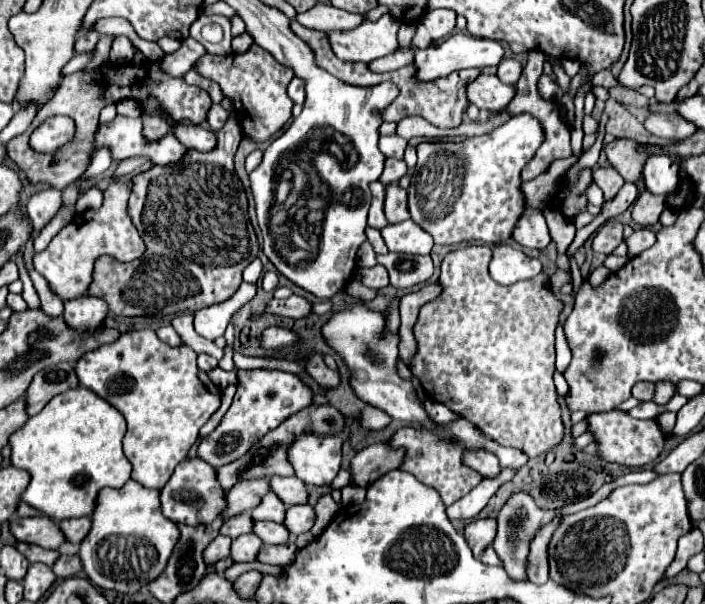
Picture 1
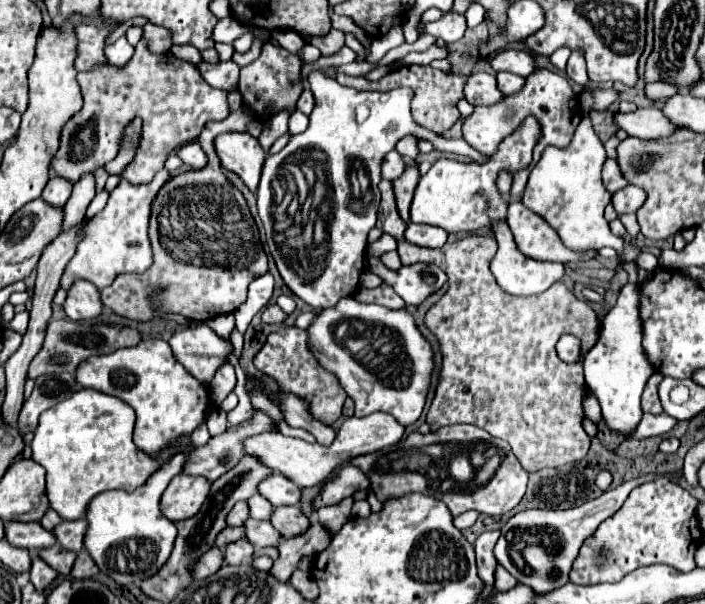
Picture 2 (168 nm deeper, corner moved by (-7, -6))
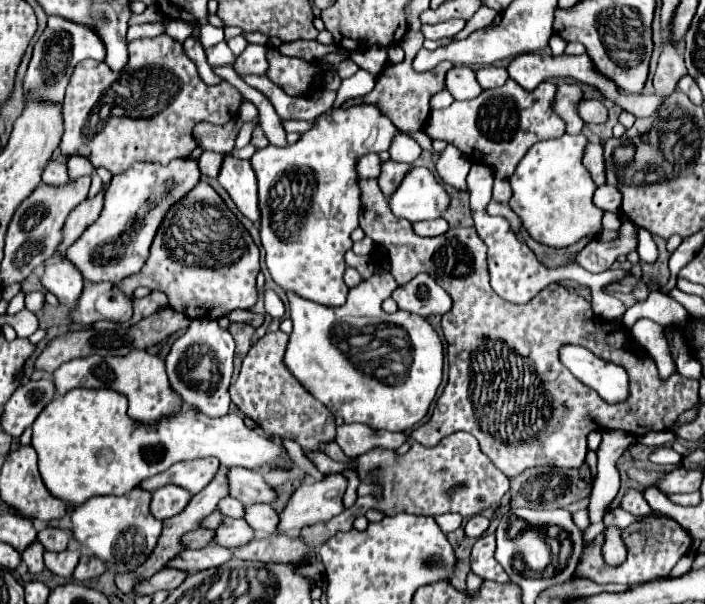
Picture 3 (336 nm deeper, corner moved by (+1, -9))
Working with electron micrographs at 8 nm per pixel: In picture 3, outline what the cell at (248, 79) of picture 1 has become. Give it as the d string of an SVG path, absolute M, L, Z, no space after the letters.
M248 45L236 59L234 65L236 73L240 75L264 75L268 69L268 61L266 61L266 47L264 45Z

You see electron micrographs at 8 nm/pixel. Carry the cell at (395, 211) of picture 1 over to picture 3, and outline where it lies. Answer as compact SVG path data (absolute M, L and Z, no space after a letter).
M382 161L382 167L380 167L380 177L378 177L378 185L382 189L382 193L388 197L402 181L402 177L410 171L410 165L402 165L398 161Z

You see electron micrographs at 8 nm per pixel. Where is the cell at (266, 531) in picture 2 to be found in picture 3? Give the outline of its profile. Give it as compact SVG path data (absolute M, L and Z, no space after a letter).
M226 517L220 527L214 531L214 543L222 545L222 547L242 547L248 541L254 539L254 531L246 525L246 521L242 519L230 519Z

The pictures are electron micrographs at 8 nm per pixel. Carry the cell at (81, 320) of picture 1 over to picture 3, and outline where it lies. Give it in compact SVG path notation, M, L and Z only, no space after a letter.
M50 257L44 261L44 273L40 277L44 289L54 293L60 305L74 305L82 293L82 273L66 257Z

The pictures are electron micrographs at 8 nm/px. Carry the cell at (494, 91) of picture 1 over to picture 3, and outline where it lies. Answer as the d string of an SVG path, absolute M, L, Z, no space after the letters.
M460 65L460 67L452 67L446 73L446 89L450 91L450 95L458 101L464 99L474 99L482 93L482 87L478 85L472 67Z

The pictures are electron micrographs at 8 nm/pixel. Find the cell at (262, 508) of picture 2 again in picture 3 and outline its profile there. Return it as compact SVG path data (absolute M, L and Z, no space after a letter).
M224 497L220 503L218 503L218 511L224 515L224 517L242 517L242 503L240 501L234 501L232 497Z

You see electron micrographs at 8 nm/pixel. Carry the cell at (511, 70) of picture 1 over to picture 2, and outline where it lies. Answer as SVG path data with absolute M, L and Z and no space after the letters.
M498 72L496 74L496 80L498 80L498 88L508 96L508 94L516 94L518 90L522 90L526 78L520 78L516 74L510 74L510 72Z

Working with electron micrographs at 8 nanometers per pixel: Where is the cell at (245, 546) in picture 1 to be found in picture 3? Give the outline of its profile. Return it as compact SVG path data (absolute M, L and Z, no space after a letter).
M206 545L206 547L196 549L196 551L192 551L192 549L180 551L174 559L170 559L166 563L166 567L186 571L186 573L194 573L194 571L220 567L226 561L230 561L230 557L232 557L230 549L222 549L220 545Z

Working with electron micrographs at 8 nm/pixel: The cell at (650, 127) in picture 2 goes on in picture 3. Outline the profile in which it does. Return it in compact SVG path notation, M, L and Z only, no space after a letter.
M582 99L578 103L578 115L584 123L604 123L608 119L608 111L602 105L602 101L594 99Z

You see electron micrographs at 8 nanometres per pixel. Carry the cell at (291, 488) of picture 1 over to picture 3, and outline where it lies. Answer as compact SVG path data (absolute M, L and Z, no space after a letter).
M234 467L228 469L228 491L230 497L238 499L242 505L252 505L252 503L272 503L276 499L276 491L264 481L262 475Z

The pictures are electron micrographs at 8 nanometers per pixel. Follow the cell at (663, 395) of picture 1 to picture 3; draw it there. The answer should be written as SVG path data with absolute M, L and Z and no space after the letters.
M638 319L638 323L630 329L630 333L654 357L658 371L660 371L660 377L666 379L676 369L676 365L674 365L674 359L670 355L668 341L664 337L664 329L650 319Z

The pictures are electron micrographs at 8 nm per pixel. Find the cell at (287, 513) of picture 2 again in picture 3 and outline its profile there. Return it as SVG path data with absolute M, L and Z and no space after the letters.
M264 503L244 507L244 521L258 533L258 535L272 535L278 525L278 513Z

